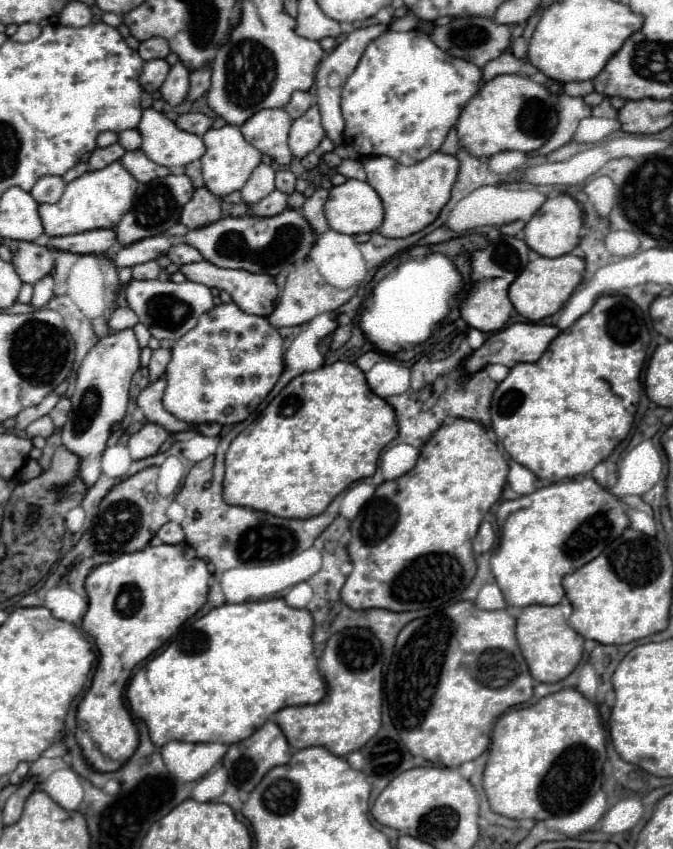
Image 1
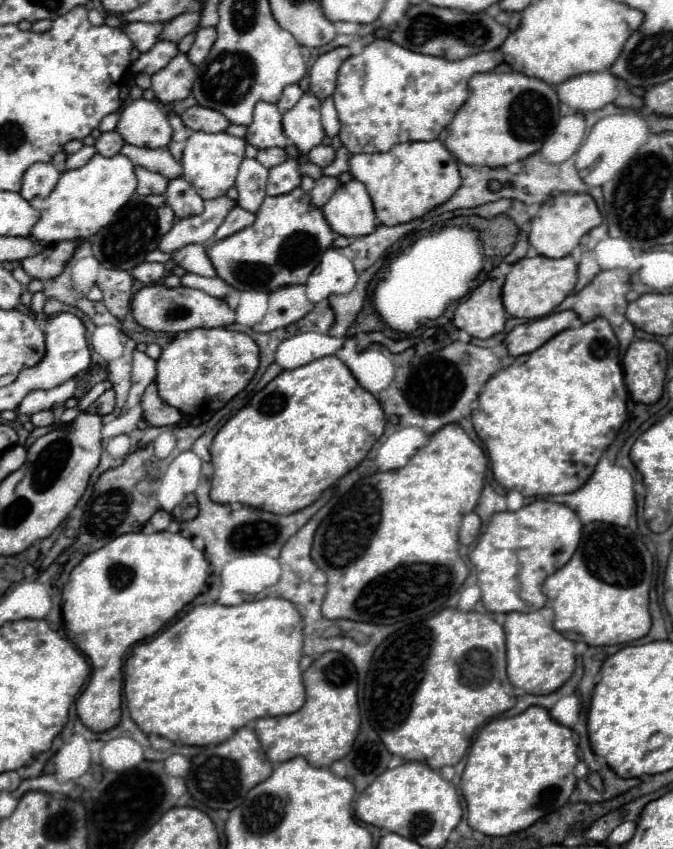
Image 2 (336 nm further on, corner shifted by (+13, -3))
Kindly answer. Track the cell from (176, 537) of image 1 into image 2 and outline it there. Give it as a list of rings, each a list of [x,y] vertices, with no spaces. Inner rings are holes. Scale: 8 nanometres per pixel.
[[[158,510],[158,512],[146,522],[146,526],[142,528],[142,532],[144,532],[144,534],[152,534],[152,532],[168,530],[170,522],[172,522],[172,516],[170,516],[168,512],[164,512],[164,510]]]

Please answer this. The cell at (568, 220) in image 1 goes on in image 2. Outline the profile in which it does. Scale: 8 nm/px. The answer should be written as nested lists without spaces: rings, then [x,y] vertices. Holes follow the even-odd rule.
[[[558,194],[546,200],[538,214],[532,218],[532,228],[528,234],[530,246],[546,258],[562,258],[572,252],[574,246],[578,246],[580,238],[590,232],[592,228],[600,226],[602,216],[598,212],[596,202],[588,194]]]

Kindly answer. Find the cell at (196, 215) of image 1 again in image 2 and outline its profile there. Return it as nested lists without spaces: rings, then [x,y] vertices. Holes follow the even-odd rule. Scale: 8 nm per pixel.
[[[182,176],[168,182],[168,190],[164,196],[178,220],[204,212],[204,200],[200,198],[200,194],[196,194],[196,188],[188,184]]]

